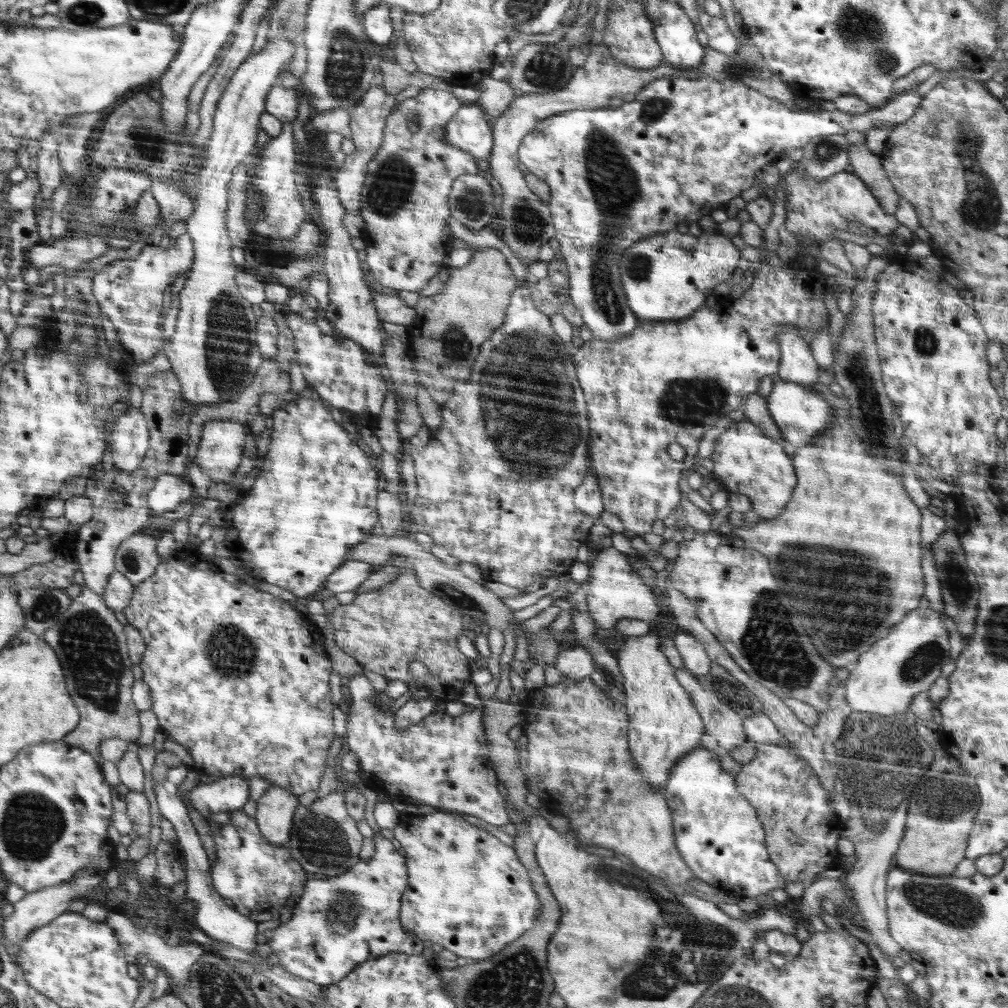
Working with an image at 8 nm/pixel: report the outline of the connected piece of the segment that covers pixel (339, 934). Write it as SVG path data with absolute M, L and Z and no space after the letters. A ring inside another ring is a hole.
M380 833L373 836L375 853L371 859L360 862L342 874L324 879L310 879L304 886L304 895L295 904L292 918L274 930L263 934L266 943L278 957L278 964L294 976L300 976L322 987L341 982L358 964L378 959L389 953L418 956L424 943L402 929L400 923L401 898L408 886L405 858L398 853L392 841Z

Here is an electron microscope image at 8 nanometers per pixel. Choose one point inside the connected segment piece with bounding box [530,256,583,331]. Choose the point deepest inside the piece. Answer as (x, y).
(550, 294)

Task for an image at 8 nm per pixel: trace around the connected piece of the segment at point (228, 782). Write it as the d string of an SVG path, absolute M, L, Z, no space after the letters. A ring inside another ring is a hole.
M224 776L211 783L202 781L185 796L185 800L208 821L211 813L243 808L249 800L247 780L243 776Z

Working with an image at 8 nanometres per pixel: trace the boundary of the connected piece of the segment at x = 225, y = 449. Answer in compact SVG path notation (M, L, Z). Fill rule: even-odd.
M211 420L200 431L193 462L215 483L230 483L241 466L246 428L238 421Z

